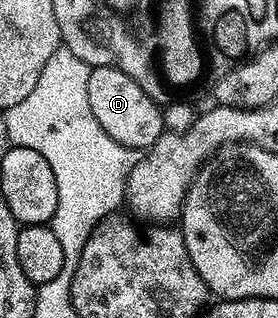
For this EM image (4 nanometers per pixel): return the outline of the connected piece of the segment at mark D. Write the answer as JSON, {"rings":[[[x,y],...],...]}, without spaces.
{"rings":[[[92,67],[87,79],[87,103],[91,103],[91,115],[95,115],[95,123],[103,127],[103,131],[115,143],[134,151],[148,151],[161,138],[163,132],[162,106],[153,101],[131,79],[131,75],[123,75],[123,71],[111,67]]]}

